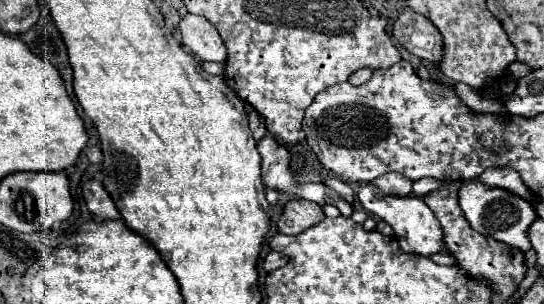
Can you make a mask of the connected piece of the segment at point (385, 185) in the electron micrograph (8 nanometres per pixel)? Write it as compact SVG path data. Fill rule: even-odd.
M388 172L388 174L372 180L370 184L392 196L408 196L412 192L412 180L402 174L396 174L396 172Z

